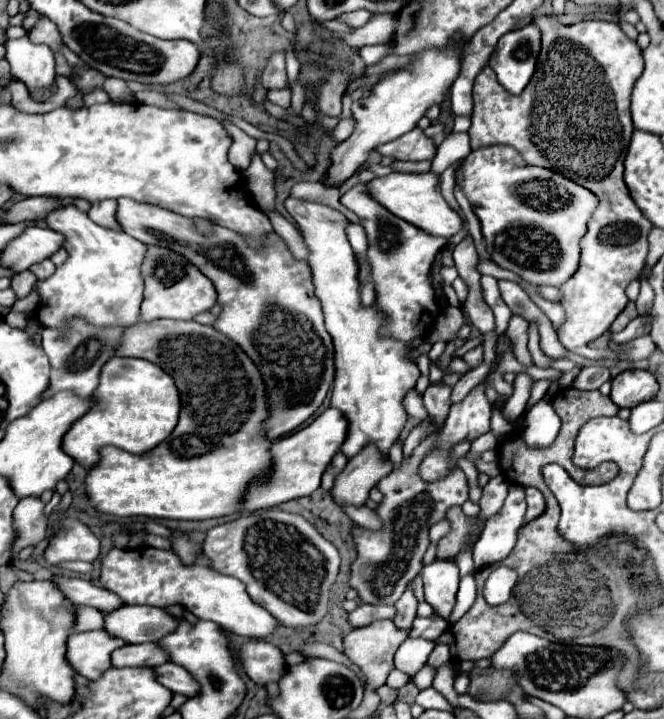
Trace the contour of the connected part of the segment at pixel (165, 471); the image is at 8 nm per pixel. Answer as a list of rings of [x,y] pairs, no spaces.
[[[156,319],[156,321],[150,321],[150,323],[140,321],[134,327],[126,327],[116,353],[122,355],[122,357],[140,357],[140,359],[146,359],[146,361],[162,367],[176,383],[176,389],[178,389],[180,399],[182,399],[182,409],[180,409],[178,425],[174,427],[170,437],[166,441],[162,441],[158,447],[154,447],[154,449],[150,449],[150,451],[142,453],[142,455],[132,455],[132,453],[126,453],[126,451],[122,451],[118,447],[102,447],[98,451],[100,461],[94,467],[88,469],[88,475],[84,479],[88,505],[96,513],[114,515],[114,517],[148,517],[148,519],[178,519],[178,521],[180,519],[184,519],[184,521],[204,521],[204,519],[224,517],[224,515],[230,515],[230,513],[238,511],[238,501],[240,501],[240,497],[244,493],[244,487],[248,487],[248,483],[254,477],[266,473],[268,467],[270,467],[270,453],[268,453],[270,441],[262,435],[262,429],[260,429],[262,419],[266,419],[266,397],[264,397],[266,393],[264,393],[264,385],[260,381],[260,375],[258,375],[258,369],[254,367],[254,363],[250,363],[246,353],[236,343],[226,339],[226,335],[218,333],[214,327],[200,325],[196,321],[172,321],[172,319]]]

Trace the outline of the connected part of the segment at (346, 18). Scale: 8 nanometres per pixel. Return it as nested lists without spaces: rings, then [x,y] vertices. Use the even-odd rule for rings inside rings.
[[[354,11],[354,13],[344,13],[338,17],[338,21],[350,25],[350,27],[360,27],[370,19],[370,11]]]

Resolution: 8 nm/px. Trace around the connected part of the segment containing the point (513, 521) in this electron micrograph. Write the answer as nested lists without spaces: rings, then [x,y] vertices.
[[[510,487],[502,509],[496,515],[488,517],[482,535],[474,545],[472,557],[476,569],[492,565],[494,561],[502,561],[512,551],[512,547],[516,545],[516,531],[524,525],[524,513],[524,491],[518,487]]]

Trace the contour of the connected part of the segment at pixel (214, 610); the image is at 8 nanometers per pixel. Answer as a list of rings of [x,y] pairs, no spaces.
[[[154,547],[112,549],[102,559],[100,583],[108,591],[116,593],[128,605],[168,607],[168,603],[172,605],[178,603],[186,607],[190,613],[194,613],[198,619],[214,621],[224,631],[230,631],[246,639],[266,639],[278,627],[274,615],[270,615],[264,607],[258,607],[250,599],[242,581],[218,575],[210,571],[210,567],[206,565],[188,567],[180,561],[180,557],[174,551],[164,551]]]

